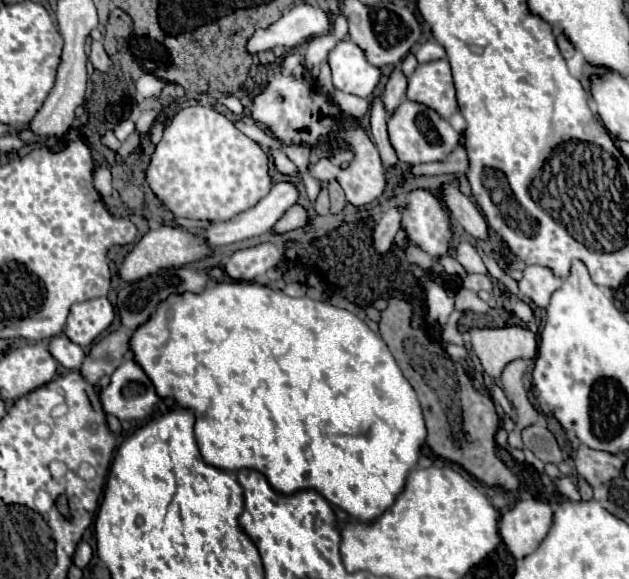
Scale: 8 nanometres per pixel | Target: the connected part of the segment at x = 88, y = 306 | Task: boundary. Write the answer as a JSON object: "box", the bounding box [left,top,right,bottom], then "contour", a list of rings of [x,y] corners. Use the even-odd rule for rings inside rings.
{"box":[63,298,115,348],"contour":[[[107,298],[79,302],[71,306],[63,332],[71,342],[85,348],[113,322],[113,316],[115,312]]]}

